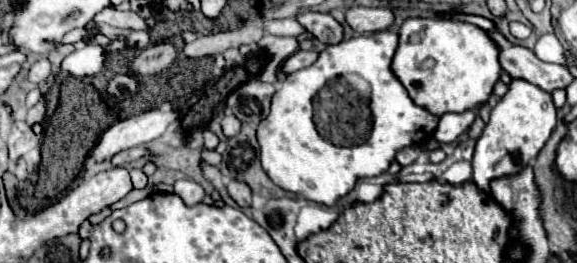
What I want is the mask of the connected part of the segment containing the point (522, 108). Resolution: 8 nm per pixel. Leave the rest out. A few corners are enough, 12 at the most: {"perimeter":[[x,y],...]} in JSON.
{"perimeter":[[512,82],[472,158],[472,182],[534,164],[556,126],[550,94]]}

